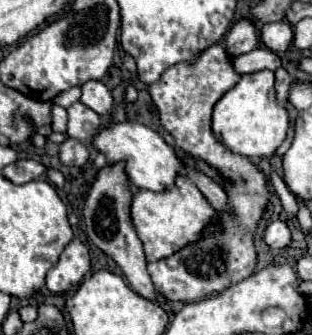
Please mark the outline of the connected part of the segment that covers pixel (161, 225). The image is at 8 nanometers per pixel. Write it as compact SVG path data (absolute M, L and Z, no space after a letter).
M179 176L175 186L165 192L139 190L133 196L131 218L133 218L133 226L137 230L137 236L141 238L143 246L145 246L147 262L157 262L157 260L169 258L171 254L179 252L183 246L195 244L203 236L203 230L207 226L219 222L211 204L205 200L205 196L199 192L199 188L185 176Z

